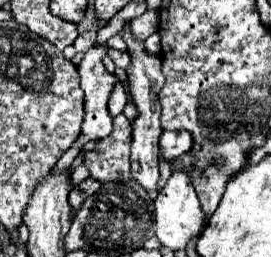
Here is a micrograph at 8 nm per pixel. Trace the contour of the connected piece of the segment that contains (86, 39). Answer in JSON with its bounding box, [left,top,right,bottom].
[73,31,97,53]

